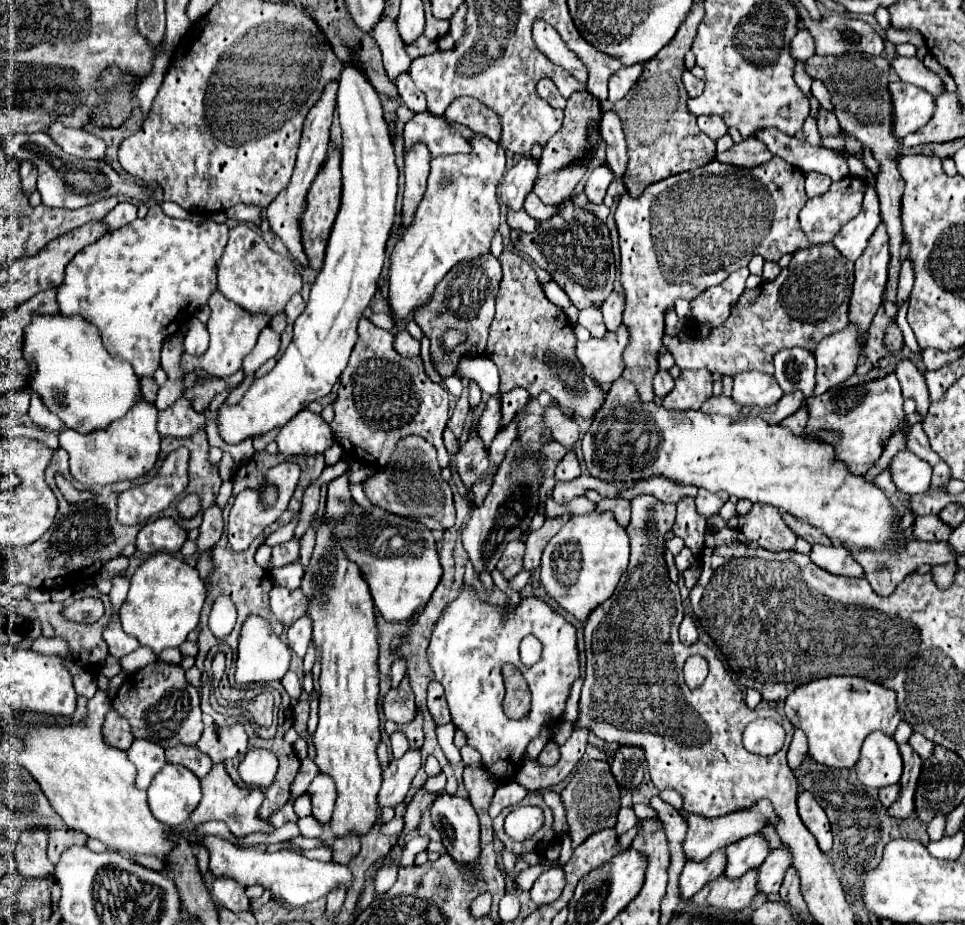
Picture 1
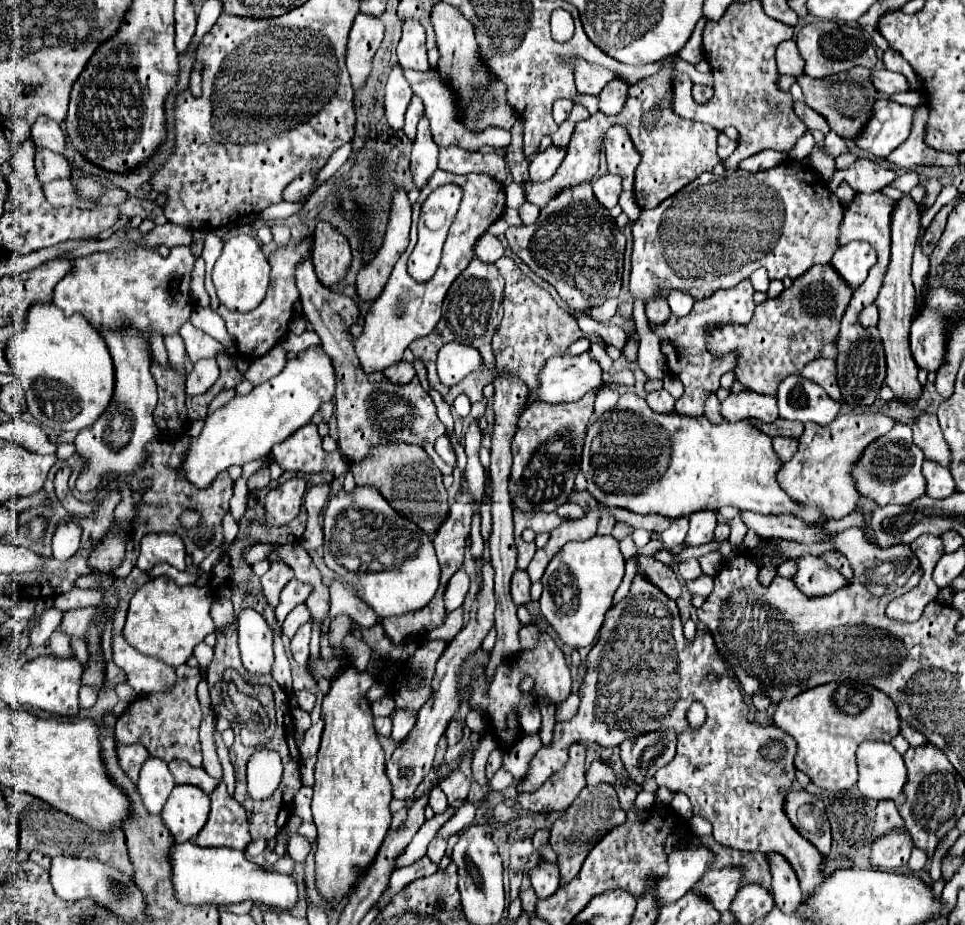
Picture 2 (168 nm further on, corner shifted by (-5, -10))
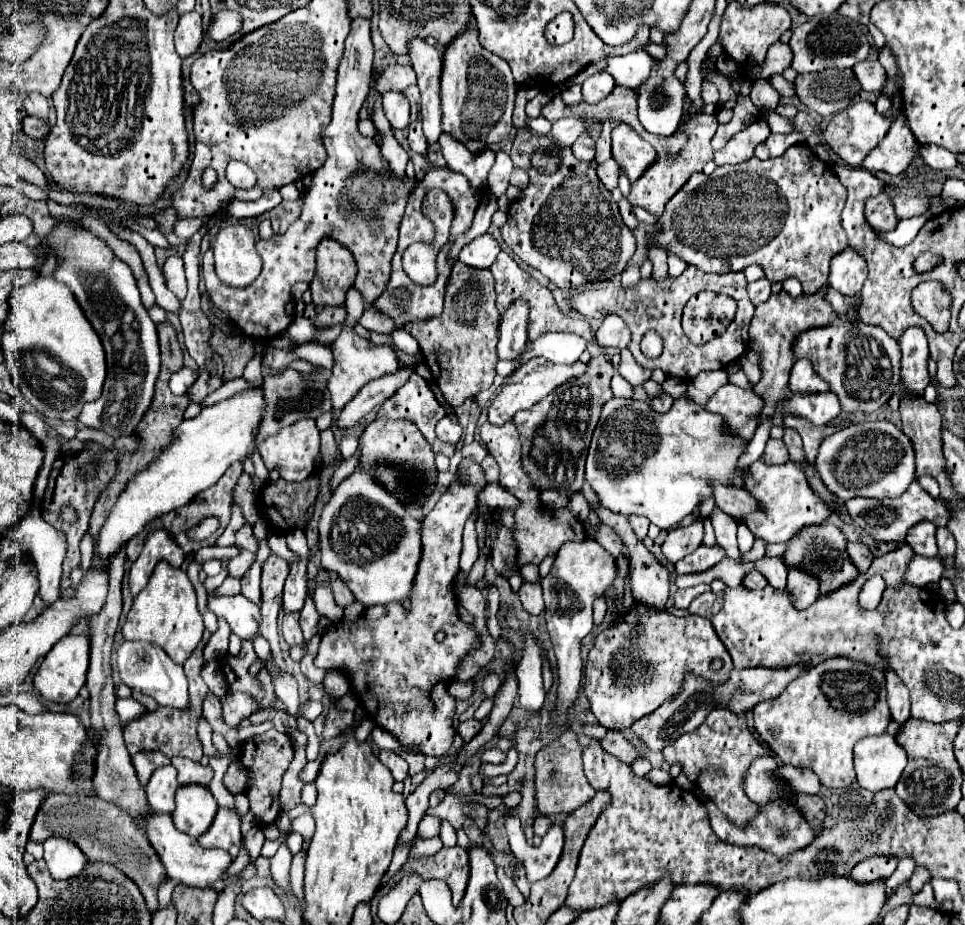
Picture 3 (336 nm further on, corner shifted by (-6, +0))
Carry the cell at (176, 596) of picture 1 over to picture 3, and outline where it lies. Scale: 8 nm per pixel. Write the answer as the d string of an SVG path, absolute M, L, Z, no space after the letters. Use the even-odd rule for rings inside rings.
M158 562L146 588L134 598L132 610L122 626L126 640L146 640L158 644L172 660L184 664L186 656L194 652L204 634L202 614L196 608L196 590L182 568L170 568L166 562Z

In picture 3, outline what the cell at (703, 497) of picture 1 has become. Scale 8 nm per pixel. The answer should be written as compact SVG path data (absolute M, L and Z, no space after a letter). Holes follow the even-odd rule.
M698 518L690 526L678 528L676 532L668 534L666 542L662 544L662 552L668 562L678 562L680 558L692 554L702 544L704 522L706 522L706 518Z

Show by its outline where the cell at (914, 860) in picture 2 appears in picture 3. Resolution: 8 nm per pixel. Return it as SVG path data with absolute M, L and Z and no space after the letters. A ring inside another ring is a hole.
M904 856L904 858L898 862L898 868L896 868L896 870L894 870L894 874L886 880L888 896L892 896L892 894L894 894L894 890L896 890L902 882L906 882L906 880L912 876L914 868L916 868L916 864L914 864L914 860L910 860L910 856Z

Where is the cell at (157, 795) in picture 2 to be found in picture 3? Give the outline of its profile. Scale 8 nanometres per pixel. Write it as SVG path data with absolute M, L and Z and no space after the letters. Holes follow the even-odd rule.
M174 766L156 768L146 784L146 796L154 812L172 814L174 810L174 792L178 788Z

